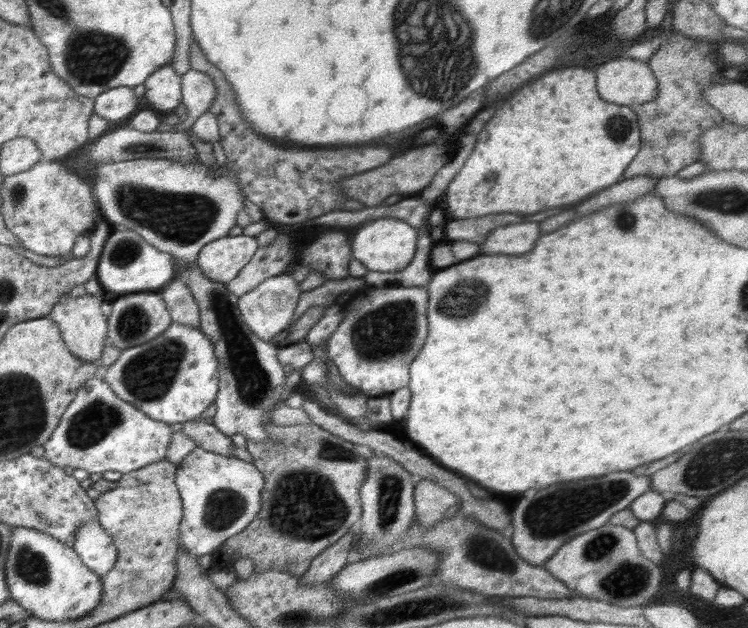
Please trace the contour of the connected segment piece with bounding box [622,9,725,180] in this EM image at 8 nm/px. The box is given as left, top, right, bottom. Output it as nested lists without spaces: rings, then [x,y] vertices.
[[[666,9],[664,20],[659,26],[662,43],[647,62],[656,77],[659,91],[654,100],[631,108],[638,119],[642,146],[622,174],[623,180],[635,176],[671,177],[689,164],[698,162],[702,154],[698,138],[725,120],[720,111],[714,109],[702,95],[704,90],[714,86],[714,76],[722,72],[722,64],[712,50],[703,47],[703,43],[696,48],[693,39],[672,31],[673,23]]]

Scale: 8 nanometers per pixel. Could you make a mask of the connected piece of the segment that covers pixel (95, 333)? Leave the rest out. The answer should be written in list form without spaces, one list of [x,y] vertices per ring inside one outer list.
[[[66,293],[61,300],[56,301],[53,310],[49,312],[52,321],[60,329],[62,341],[73,356],[80,357],[82,361],[100,361],[103,347],[107,341],[108,319],[103,314],[104,306],[108,300],[104,297],[90,295],[71,296]]]

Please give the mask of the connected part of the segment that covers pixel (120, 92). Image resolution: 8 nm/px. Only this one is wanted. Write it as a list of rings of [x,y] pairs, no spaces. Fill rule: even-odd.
[[[120,86],[93,98],[93,114],[107,121],[122,121],[130,116],[139,104],[133,87]]]

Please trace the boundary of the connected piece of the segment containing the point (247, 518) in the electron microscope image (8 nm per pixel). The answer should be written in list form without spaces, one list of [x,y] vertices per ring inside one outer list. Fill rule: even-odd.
[[[196,446],[177,465],[175,484],[182,497],[177,544],[195,555],[211,554],[222,542],[242,532],[262,510],[264,477],[252,463],[220,456]]]

